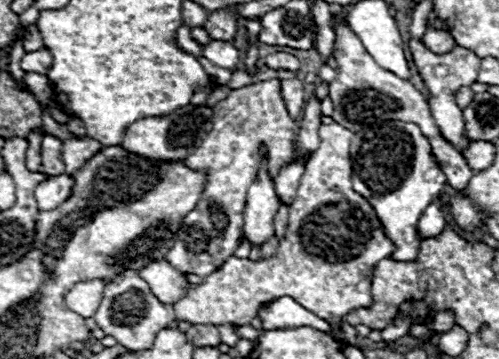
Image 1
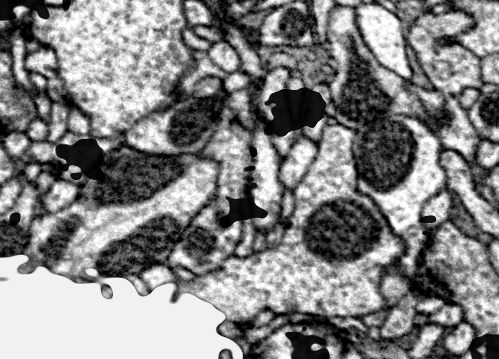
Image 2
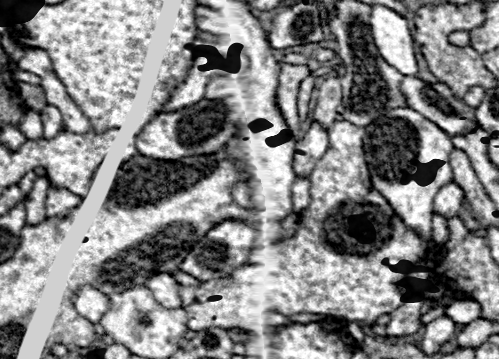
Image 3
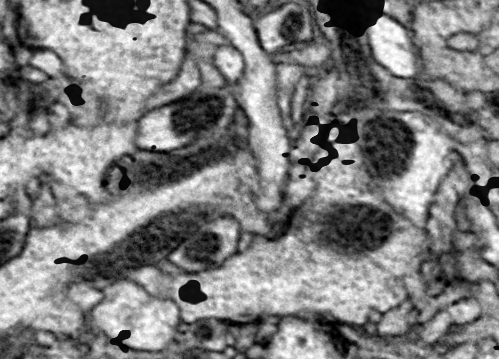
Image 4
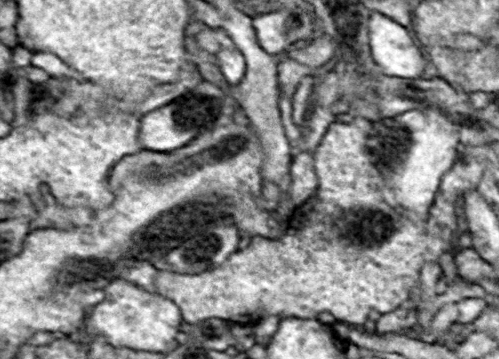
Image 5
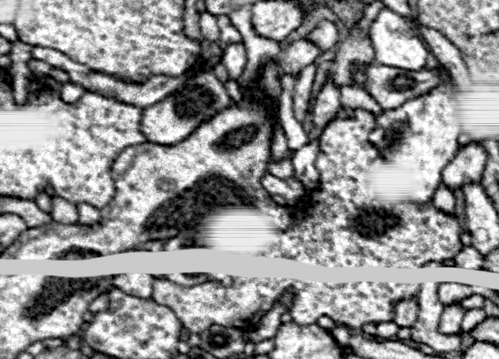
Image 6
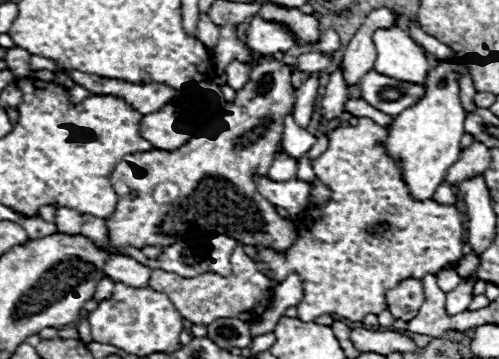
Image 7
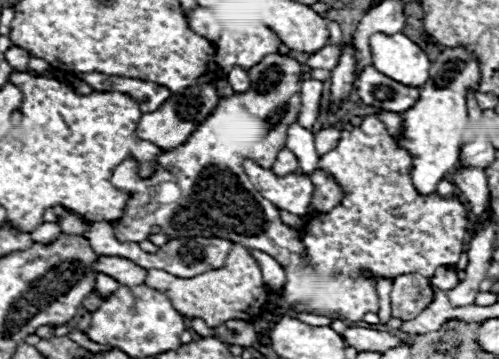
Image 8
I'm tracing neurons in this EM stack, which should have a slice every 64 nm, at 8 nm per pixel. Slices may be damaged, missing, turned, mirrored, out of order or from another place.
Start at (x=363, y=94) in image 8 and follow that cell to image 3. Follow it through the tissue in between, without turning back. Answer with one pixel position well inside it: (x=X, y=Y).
(x=437, y=102)

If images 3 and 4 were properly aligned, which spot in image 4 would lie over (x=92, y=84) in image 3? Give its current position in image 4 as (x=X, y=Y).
(x=99, y=83)

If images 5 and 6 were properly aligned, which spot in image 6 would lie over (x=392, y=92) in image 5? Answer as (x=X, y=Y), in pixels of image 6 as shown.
(x=392, y=83)

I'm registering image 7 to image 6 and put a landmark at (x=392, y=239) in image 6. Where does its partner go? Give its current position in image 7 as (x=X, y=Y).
(x=392, y=244)

